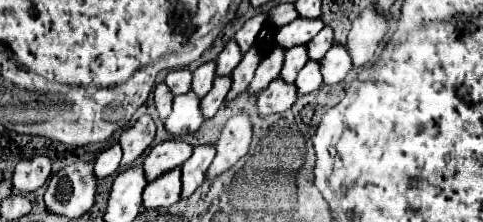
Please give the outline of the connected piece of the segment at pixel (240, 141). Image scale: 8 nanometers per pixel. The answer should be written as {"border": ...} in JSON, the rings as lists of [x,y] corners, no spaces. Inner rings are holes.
{"border":[[[247,112],[237,114],[235,118],[231,118],[225,128],[221,130],[221,136],[215,144],[215,158],[205,174],[207,180],[213,180],[215,176],[223,174],[225,170],[229,170],[239,158],[243,158],[249,150],[253,132],[251,132],[251,124],[249,124],[249,116]]]}

